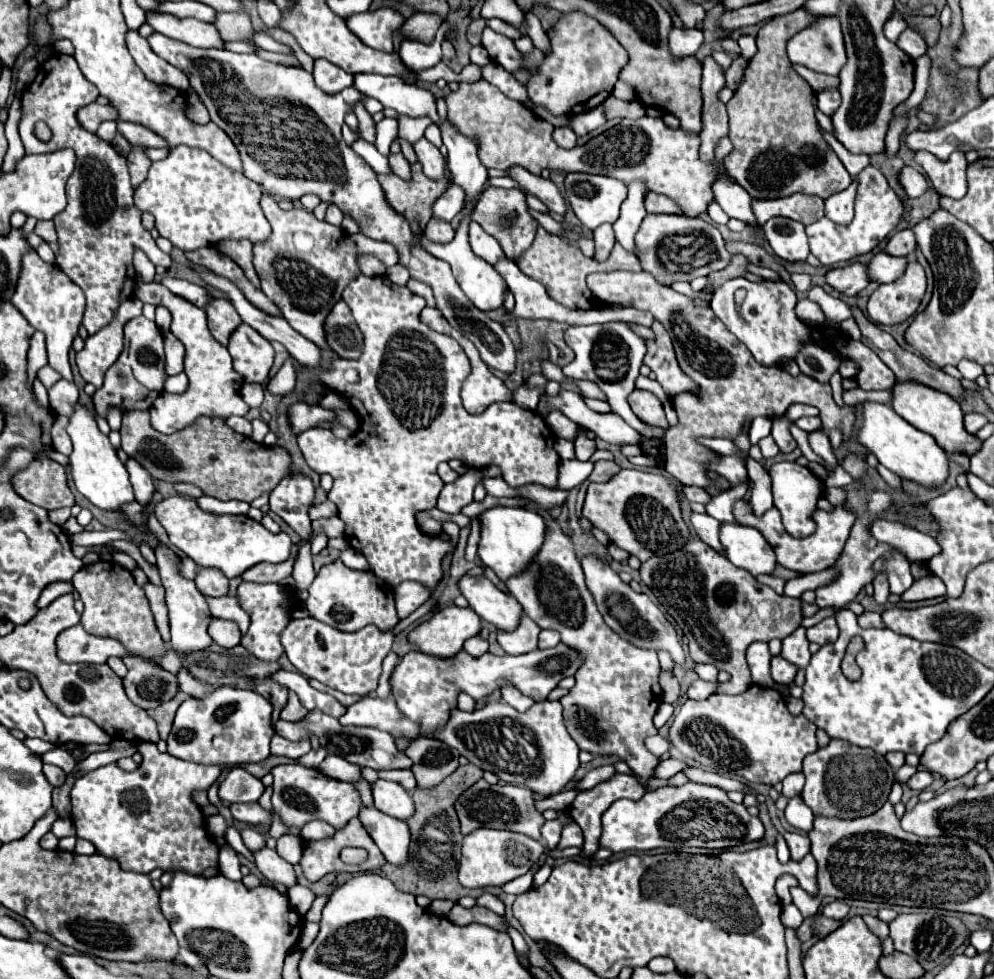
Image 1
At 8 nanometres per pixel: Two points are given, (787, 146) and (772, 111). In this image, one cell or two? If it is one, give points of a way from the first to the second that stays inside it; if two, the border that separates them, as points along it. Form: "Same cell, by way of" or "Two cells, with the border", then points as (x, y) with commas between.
Same cell, by way of (784, 127)

